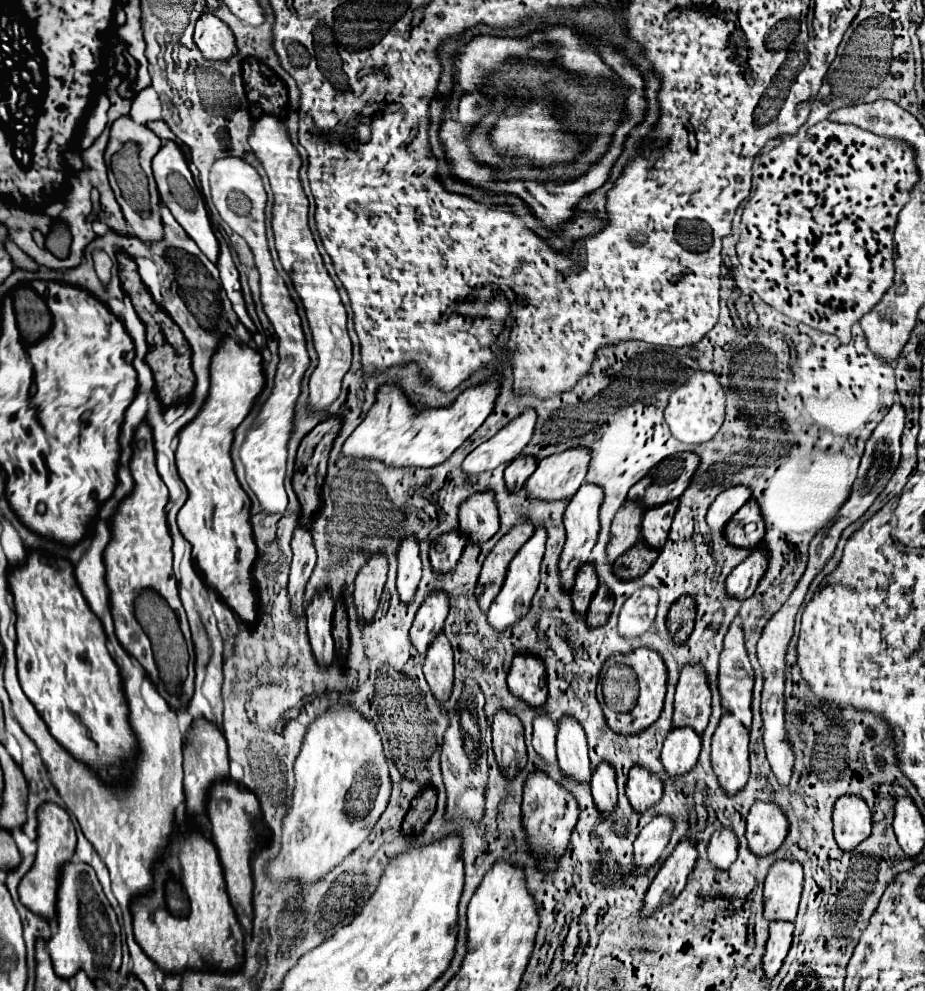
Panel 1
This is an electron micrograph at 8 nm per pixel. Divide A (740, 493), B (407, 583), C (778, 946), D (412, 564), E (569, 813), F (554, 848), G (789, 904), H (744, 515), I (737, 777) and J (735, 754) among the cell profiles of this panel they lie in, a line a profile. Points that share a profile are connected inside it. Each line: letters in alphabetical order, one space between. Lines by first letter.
A
B D
C
E F
G
H
I J

